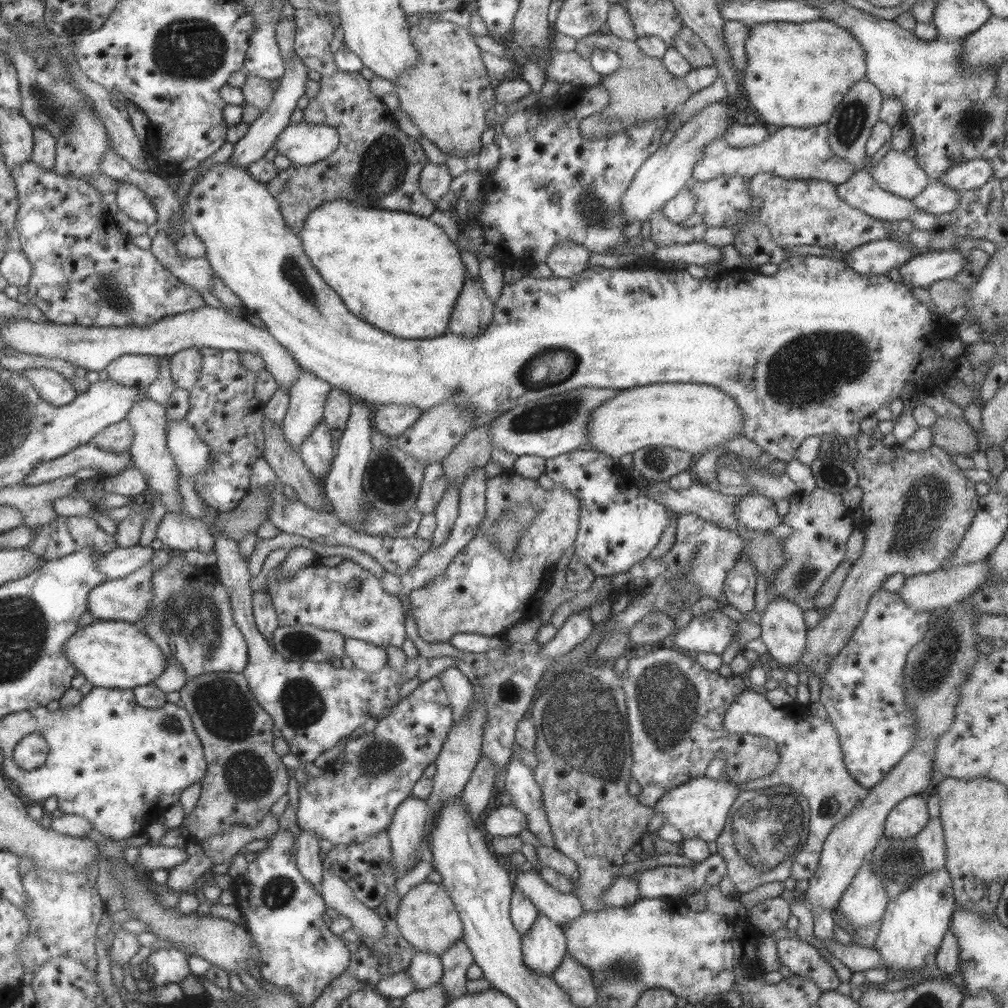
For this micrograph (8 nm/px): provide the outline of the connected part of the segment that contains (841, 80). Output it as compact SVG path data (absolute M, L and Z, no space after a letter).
M767 22L750 28L745 38L747 64L741 71L741 88L754 112L773 129L826 123L847 90L865 78L863 49L851 32L831 22Z

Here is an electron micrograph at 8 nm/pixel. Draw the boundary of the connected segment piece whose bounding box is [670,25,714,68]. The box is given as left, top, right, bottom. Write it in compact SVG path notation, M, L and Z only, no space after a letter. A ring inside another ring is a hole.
M684 25L681 26L681 30L677 31L677 36L673 36L673 42L670 42L670 47L685 58L685 61L692 68L714 65L714 58L709 48L701 42L697 34L693 34L693 31Z

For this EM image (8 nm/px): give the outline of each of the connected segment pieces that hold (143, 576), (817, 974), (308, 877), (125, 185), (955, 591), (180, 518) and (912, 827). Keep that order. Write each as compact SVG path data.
M151 562L137 568L127 576L103 581L96 584L87 593L86 612L89 612L93 618L101 620L119 620L128 623L140 622L148 611L148 600L152 595L150 580L153 573L151 572Z
M794 938L775 941L780 964L791 973L811 980L821 991L835 991L839 983L834 969L811 944Z
M301 830L295 842L297 846L295 854L297 870L309 884L315 886L315 889L319 889L323 872L318 841L310 830Z
M118 181L114 193L117 208L125 216L135 222L144 222L148 226L156 222L156 212L151 200L140 188L125 181Z
M985 558L967 565L959 565L947 571L937 569L928 573L908 576L905 577L901 588L898 588L895 593L914 610L937 611L940 608L956 608L958 600L969 597L984 579L987 568L989 565L987 565L987 558Z
M177 512L166 513L161 518L155 539L161 541L168 551L181 554L191 550L210 554L214 552L214 537L204 521Z
M919 795L906 796L900 800L886 816L884 834L887 838L913 838L928 819L926 800Z

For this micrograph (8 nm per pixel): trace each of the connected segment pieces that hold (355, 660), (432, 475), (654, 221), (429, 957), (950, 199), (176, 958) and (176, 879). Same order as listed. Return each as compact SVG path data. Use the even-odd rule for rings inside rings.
M345 637L343 652L344 656L350 658L353 666L365 672L375 672L387 664L385 651L367 641Z
M432 462L424 468L421 488L414 508L422 514L432 514L439 503L447 484L440 462Z
M660 208L652 212L645 221L649 222L650 225L649 240L655 244L656 248L701 241L701 236L695 236L695 232L691 232L691 228L675 230L677 226L666 219Z
M416 951L405 973L409 974L415 991L423 990L439 982L443 974L443 966L439 956Z
M932 180L917 196L910 198L910 201L915 211L923 210L929 214L940 215L953 210L957 206L959 196L961 193Z
M179 948L153 949L143 963L153 967L153 976L148 979L150 986L160 987L168 983L181 983L190 974L187 966L188 957L187 953Z
M203 852L193 855L168 870L165 885L175 892L191 890L203 876L209 875L210 858Z

